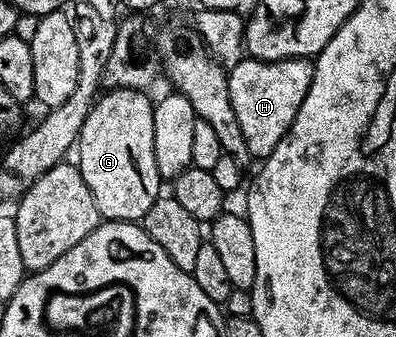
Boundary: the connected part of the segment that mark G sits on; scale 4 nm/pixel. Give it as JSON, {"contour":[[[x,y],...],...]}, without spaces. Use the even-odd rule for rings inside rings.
{"contour":[[[112,88],[103,91],[84,118],[84,126],[78,135],[76,163],[84,182],[88,182],[88,190],[92,190],[92,198],[96,198],[98,214],[103,221],[141,221],[142,216],[148,214],[148,206],[152,206],[152,202],[156,202],[163,191],[164,181],[156,170],[152,134],[155,101],[149,100],[146,95],[145,91],[136,88]]]}

